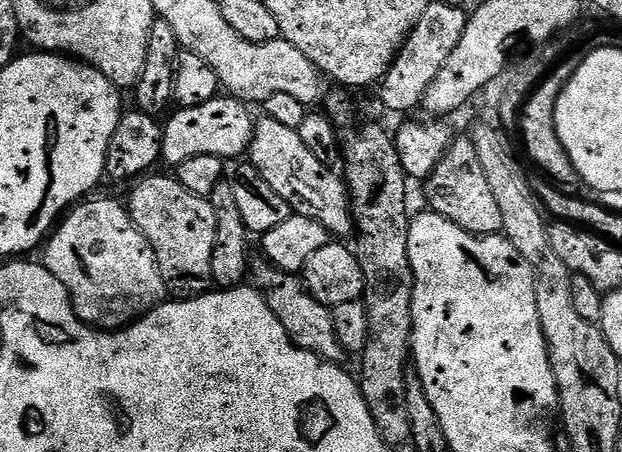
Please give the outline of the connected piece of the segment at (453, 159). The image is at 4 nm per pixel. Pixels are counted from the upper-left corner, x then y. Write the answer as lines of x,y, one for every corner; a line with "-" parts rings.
454,139
439,166
435,166
429,175
424,188
425,196
429,199
428,207
443,218
455,222
463,230
480,237
495,236
501,232
503,214
499,210
495,193
487,183
487,174
483,174
483,165
479,162
479,154
476,153
472,139

